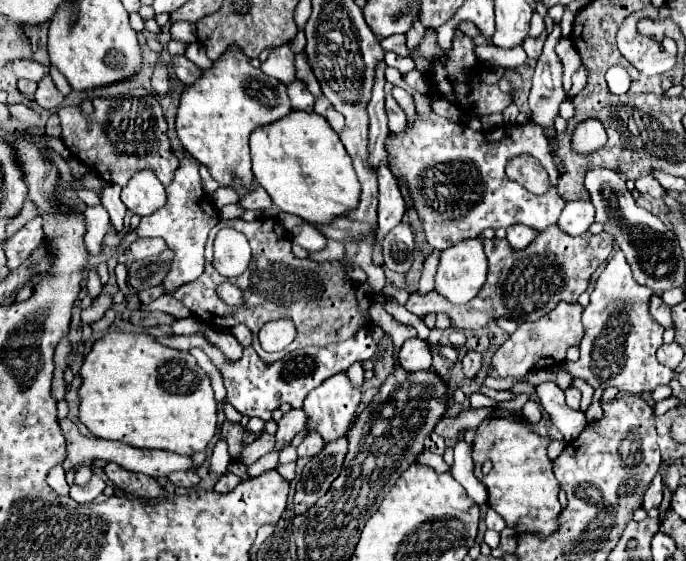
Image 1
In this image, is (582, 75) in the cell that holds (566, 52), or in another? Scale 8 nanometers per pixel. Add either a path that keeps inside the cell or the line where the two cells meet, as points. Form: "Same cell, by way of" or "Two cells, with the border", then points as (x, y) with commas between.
Two cells, with the border (567, 93), (571, 90), (573, 84), (572, 76), (574, 75), (574, 72), (576, 72), (576, 70), (579, 70), (580, 66), (583, 65)

